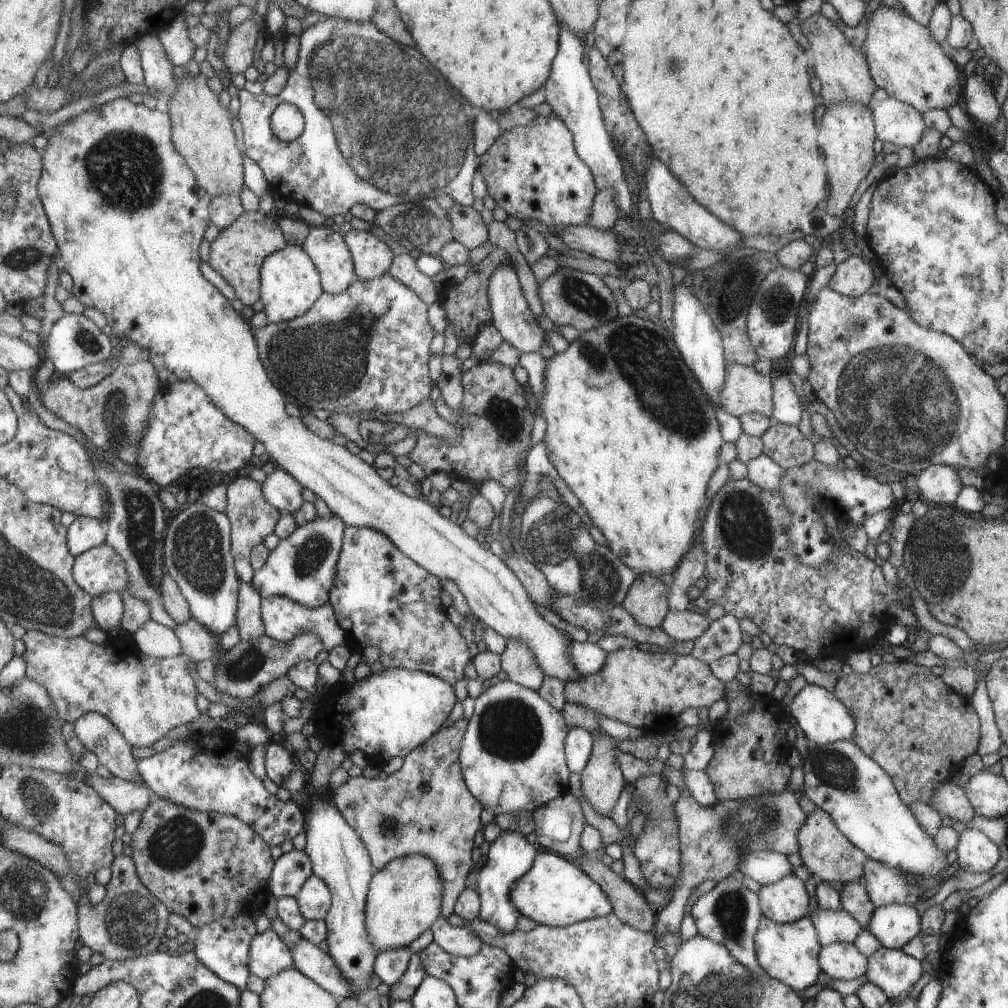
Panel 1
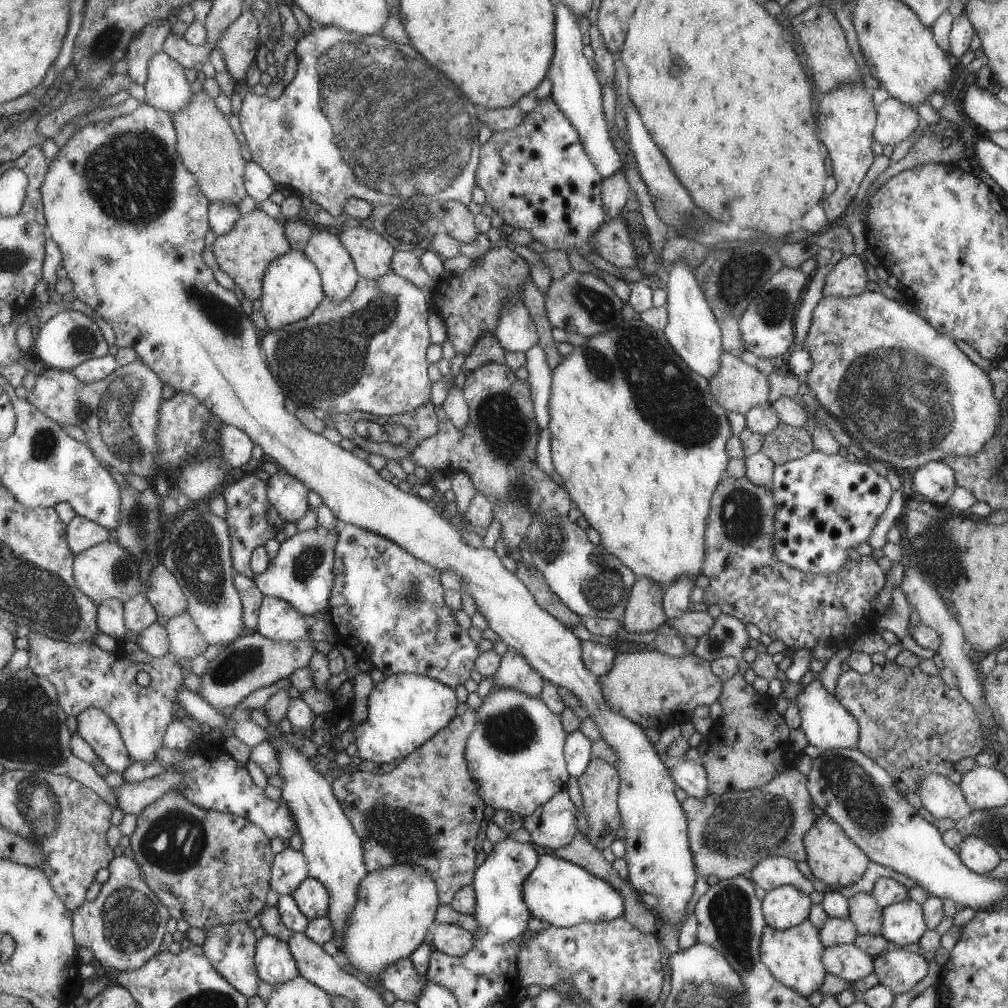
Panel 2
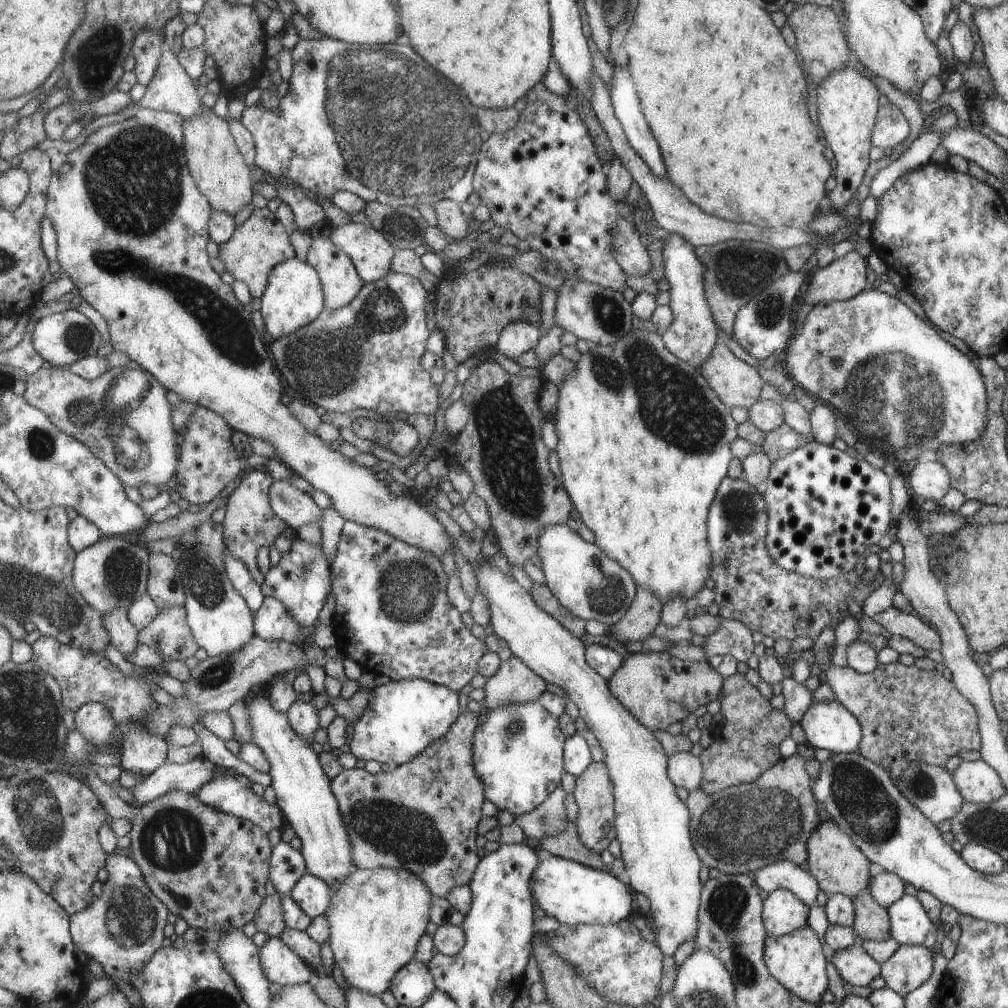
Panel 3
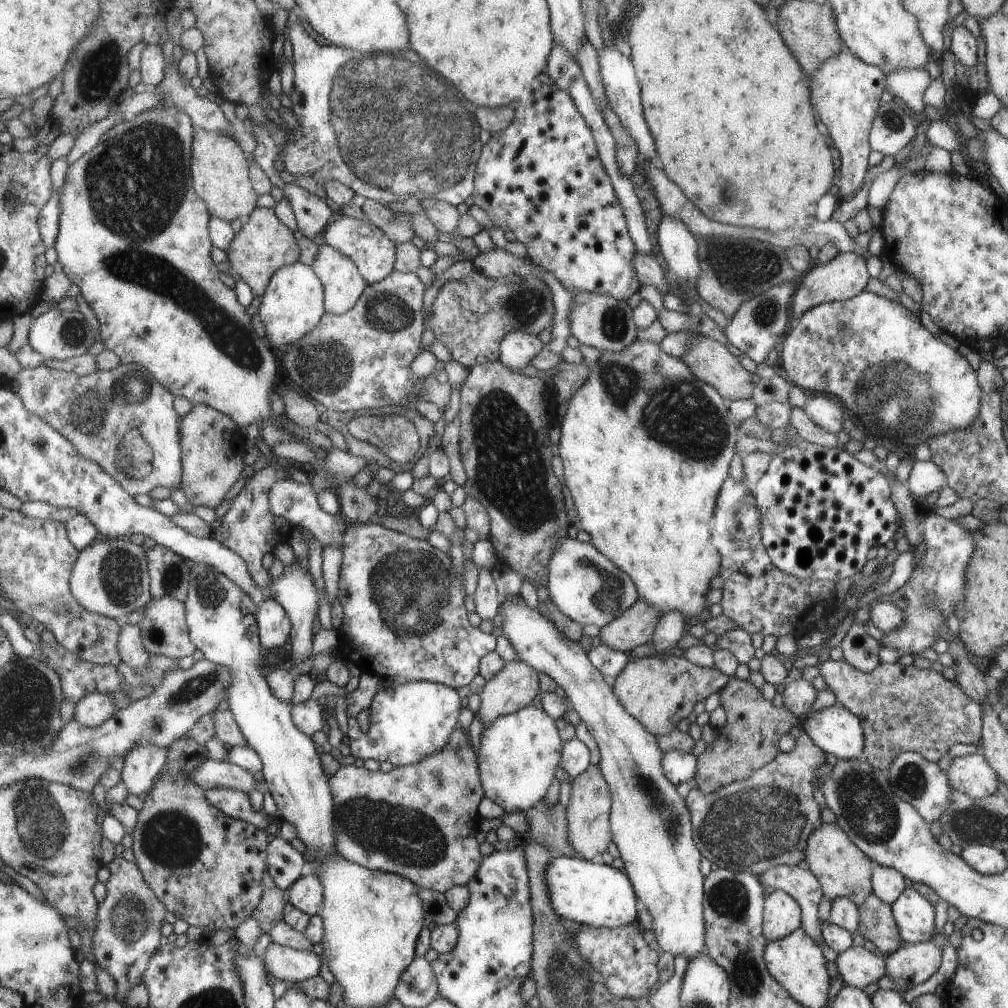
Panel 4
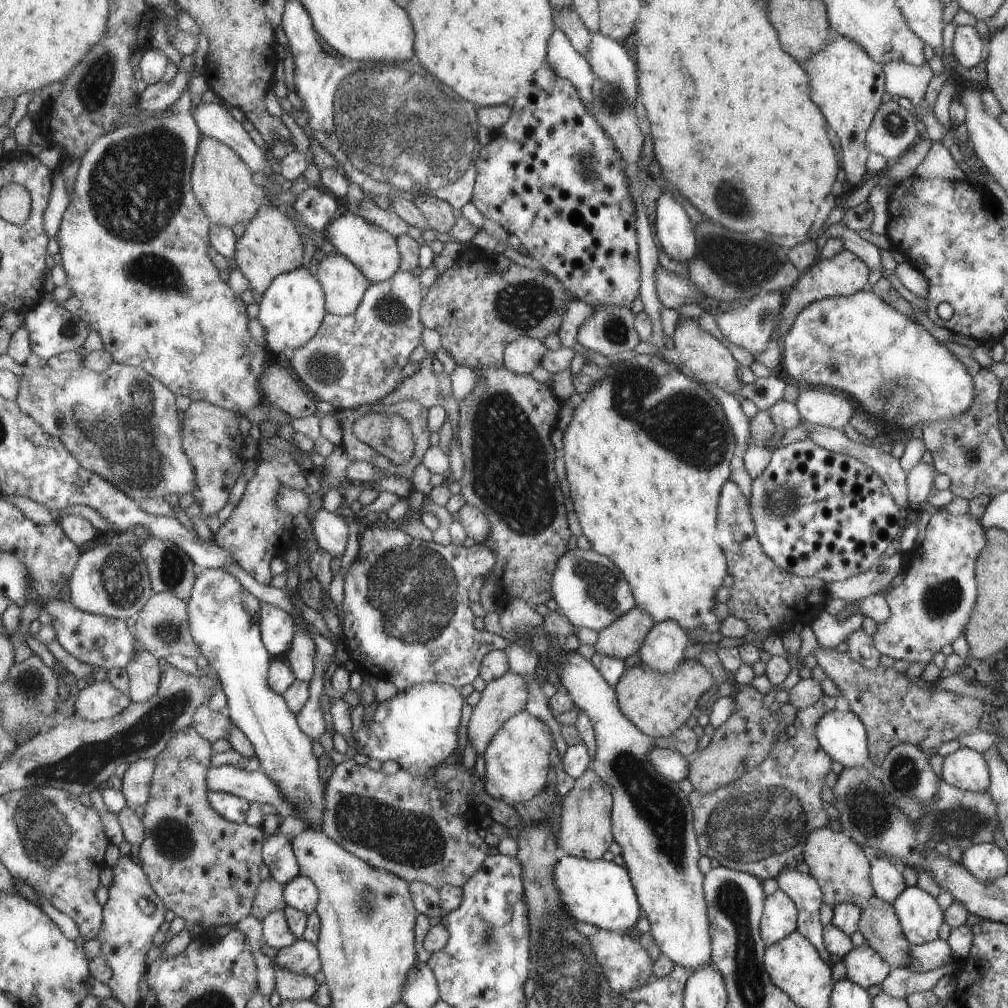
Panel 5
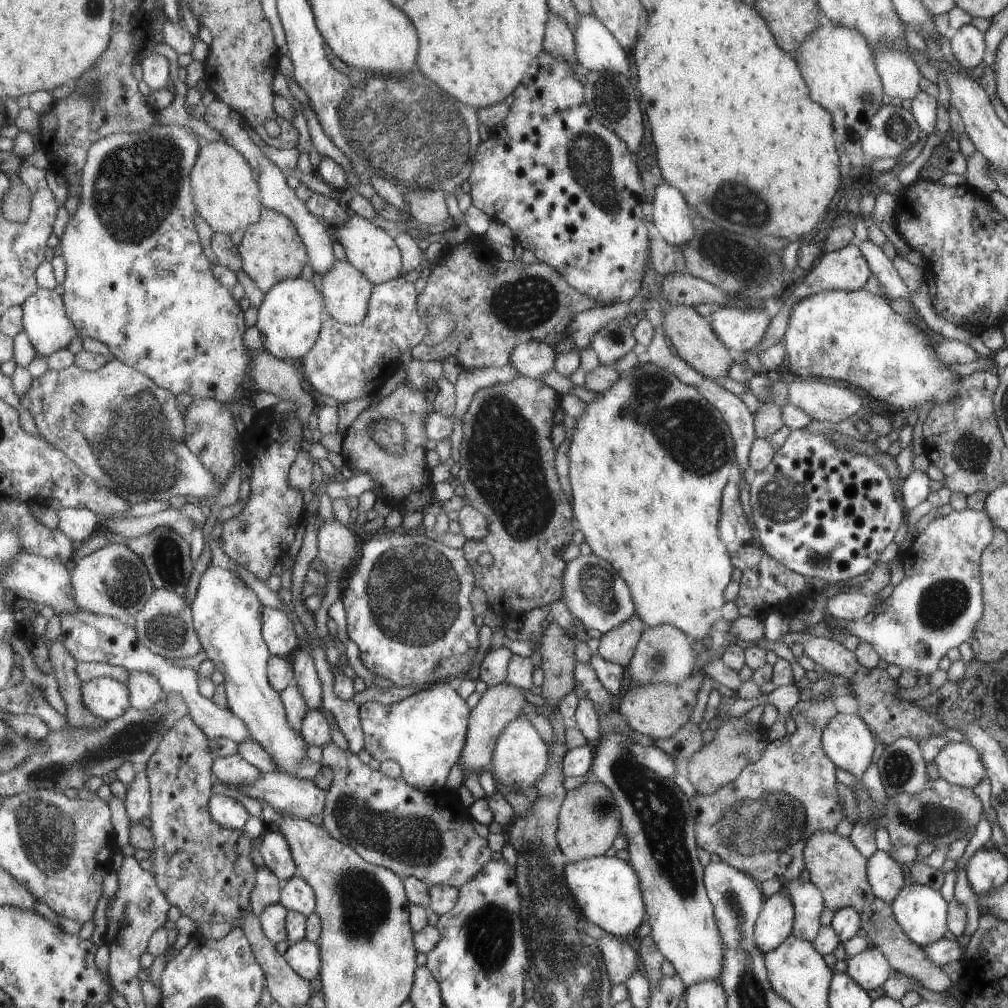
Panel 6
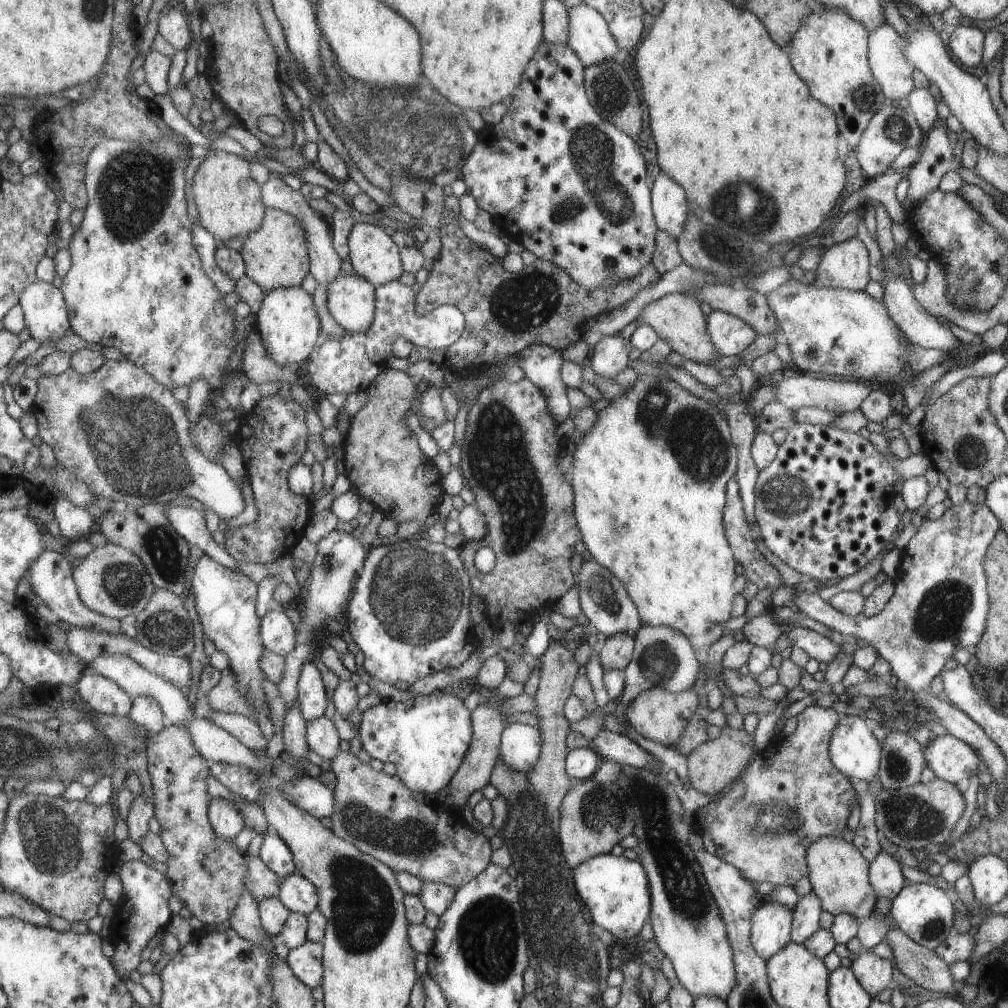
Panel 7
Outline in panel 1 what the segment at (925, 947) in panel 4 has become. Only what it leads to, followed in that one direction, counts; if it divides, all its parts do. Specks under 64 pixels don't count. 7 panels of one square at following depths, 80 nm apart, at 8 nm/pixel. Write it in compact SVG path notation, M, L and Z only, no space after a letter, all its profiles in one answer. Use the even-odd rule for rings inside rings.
M879 947L866 957L866 977L875 986L882 988L888 1001L905 994L922 974L922 964L901 949Z

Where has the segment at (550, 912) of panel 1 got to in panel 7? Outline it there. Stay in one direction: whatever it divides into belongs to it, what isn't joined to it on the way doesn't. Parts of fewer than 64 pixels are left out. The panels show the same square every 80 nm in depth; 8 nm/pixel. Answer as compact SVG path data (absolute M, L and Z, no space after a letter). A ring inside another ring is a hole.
M611 853L593 855L572 870L574 887L586 904L596 926L610 932L614 939L627 940L639 933L650 916L649 881L637 860L630 861Z

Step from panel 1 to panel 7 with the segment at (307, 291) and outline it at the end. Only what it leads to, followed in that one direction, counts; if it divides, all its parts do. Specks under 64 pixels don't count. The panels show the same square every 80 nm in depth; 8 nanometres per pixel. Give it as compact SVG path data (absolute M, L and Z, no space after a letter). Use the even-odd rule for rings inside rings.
M301 285L279 287L266 293L263 306L257 313L257 328L269 351L279 364L296 367L307 362L313 346L321 341L321 318L313 302L313 294L303 290Z

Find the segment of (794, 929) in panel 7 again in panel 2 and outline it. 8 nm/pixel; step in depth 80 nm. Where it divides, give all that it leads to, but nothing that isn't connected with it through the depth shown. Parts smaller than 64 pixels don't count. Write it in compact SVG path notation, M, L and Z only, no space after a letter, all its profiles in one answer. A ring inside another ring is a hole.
M766 856L743 876L755 883L762 893L781 885L791 885L809 895L813 891L811 881L803 877L795 864L795 861L787 857Z

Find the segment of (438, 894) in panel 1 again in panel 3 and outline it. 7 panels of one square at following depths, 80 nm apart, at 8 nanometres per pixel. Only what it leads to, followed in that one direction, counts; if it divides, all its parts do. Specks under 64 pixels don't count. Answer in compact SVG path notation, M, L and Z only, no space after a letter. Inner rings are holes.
M357 868L339 884L339 888L330 891L331 906L327 908L326 916L331 926L329 945L335 964L353 988L369 992L371 996L379 996L385 990L390 990L391 982L395 980L399 970L415 959L419 942L426 936L425 932L431 921L430 911L434 894L413 872L387 868Z

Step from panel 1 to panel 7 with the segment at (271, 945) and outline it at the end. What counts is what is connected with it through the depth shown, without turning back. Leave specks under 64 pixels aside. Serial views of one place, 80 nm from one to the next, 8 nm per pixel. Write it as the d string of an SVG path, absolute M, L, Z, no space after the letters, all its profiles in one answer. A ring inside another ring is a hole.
M307 940L301 946L289 950L286 961L306 985L315 988L315 986L321 986L324 979L323 957L323 942Z

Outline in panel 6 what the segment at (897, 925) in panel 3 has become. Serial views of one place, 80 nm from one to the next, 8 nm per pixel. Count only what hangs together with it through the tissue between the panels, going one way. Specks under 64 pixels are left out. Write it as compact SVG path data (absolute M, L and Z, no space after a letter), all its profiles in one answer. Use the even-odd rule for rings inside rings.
M912 882L903 886L889 905L897 924L911 942L922 947L943 938L947 929L947 902L938 891Z

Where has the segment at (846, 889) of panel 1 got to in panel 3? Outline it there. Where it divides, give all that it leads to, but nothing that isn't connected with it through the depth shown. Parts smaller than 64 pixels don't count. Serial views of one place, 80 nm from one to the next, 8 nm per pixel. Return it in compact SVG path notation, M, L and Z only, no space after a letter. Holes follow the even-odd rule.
M863 893L851 900L855 910L855 920L852 929L861 941L882 942L887 940L890 930L887 908L877 904L870 893Z

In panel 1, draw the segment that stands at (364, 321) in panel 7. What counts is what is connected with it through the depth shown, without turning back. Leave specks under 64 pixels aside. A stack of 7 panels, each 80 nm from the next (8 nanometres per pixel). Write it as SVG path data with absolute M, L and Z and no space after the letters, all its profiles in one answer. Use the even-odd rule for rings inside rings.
M322 225L312 227L304 247L320 270L324 292L338 295L358 279L343 231L334 232Z

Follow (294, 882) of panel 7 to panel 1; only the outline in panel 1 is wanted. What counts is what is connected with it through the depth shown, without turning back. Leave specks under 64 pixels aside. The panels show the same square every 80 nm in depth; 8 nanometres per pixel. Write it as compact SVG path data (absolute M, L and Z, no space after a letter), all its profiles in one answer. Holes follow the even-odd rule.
M313 874L295 898L306 920L325 921L332 907L333 893L320 876Z

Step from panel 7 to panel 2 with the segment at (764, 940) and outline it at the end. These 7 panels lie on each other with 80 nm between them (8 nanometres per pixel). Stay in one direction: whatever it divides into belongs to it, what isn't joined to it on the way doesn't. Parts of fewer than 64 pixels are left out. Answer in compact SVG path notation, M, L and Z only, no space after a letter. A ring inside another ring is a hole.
M781 885L762 893L763 916L766 924L775 930L794 927L807 919L809 895L791 885Z

